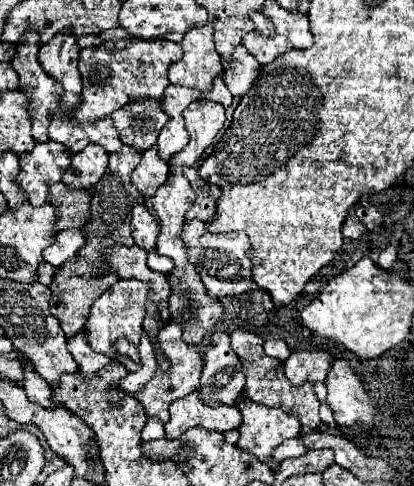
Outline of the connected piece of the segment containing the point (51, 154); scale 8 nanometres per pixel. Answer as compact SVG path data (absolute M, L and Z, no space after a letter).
M56 142L36 144L30 152L20 156L20 174L16 182L26 192L32 206L42 206L48 188L60 182L64 170L70 168L70 152Z

